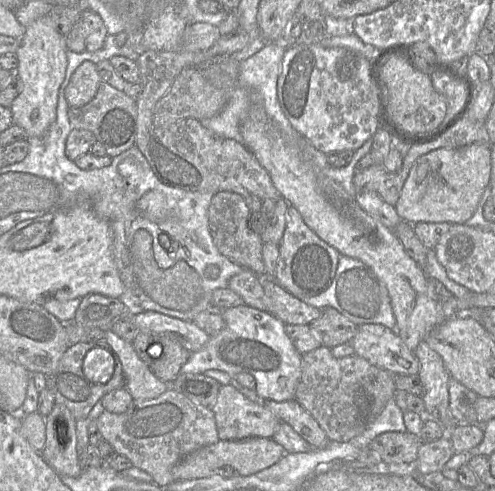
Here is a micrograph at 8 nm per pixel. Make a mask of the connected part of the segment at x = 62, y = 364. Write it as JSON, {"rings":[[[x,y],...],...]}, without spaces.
{"rings":[[[81,341],[70,346],[60,359],[57,368],[51,374],[46,375],[47,387],[53,392],[55,403],[62,404],[68,408],[76,421],[86,419],[95,406],[107,393],[125,387],[125,376],[119,357],[113,353],[115,370],[112,378],[105,384],[97,384],[89,381],[83,373],[83,361],[86,354],[93,348],[104,347],[112,351],[110,346],[104,342]]]}

